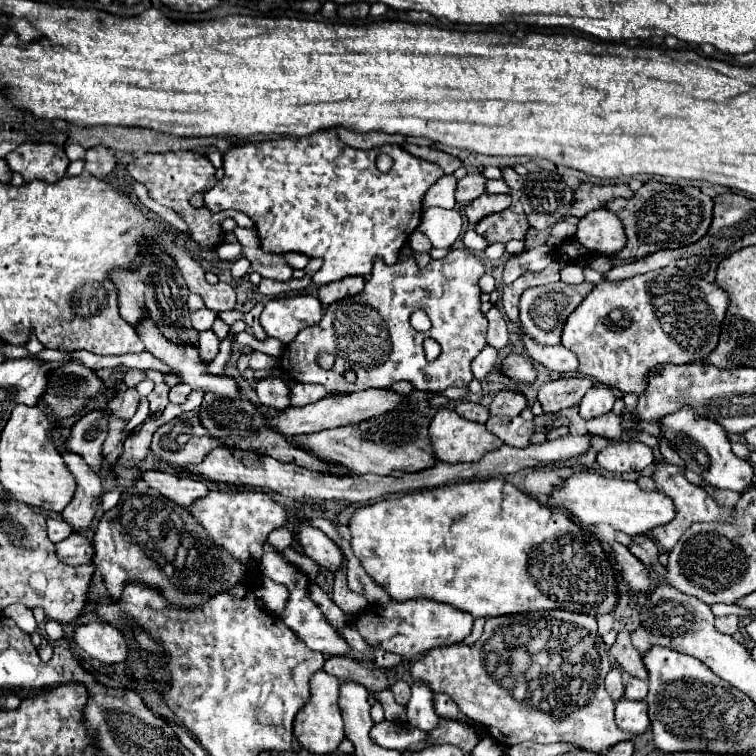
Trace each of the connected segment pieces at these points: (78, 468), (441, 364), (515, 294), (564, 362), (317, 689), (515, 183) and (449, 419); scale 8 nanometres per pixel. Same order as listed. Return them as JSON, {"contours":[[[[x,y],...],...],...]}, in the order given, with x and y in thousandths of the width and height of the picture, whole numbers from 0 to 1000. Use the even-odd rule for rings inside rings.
{"contours":[[[[79,590],[79,598],[82,598],[82,606],[85,606],[87,616],[98,627],[98,632],[103,635],[103,646],[101,646],[98,661],[85,672],[82,688],[98,704],[119,701],[119,693],[124,688],[124,680],[127,680],[127,675],[132,669],[135,638],[132,638],[130,627],[124,627],[119,622],[119,616],[106,603],[95,603],[82,590]]],[[[534,331],[529,344],[521,352],[497,349],[489,370],[484,373],[481,384],[471,392],[463,392],[458,397],[447,397],[437,402],[423,423],[423,429],[402,434],[389,452],[376,458],[376,466],[370,471],[370,489],[386,500],[392,500],[399,508],[426,508],[442,521],[463,521],[468,516],[484,516],[484,513],[513,513],[521,505],[537,503],[550,516],[579,516],[579,513],[619,513],[624,505],[624,489],[622,479],[632,471],[632,466],[643,458],[643,431],[646,423],[635,413],[635,381],[632,370],[643,362],[640,347],[622,336],[619,331],[595,331],[590,341],[585,344],[569,344],[561,354],[553,354],[550,347],[542,339],[542,331]],[[548,410],[561,410],[566,421],[571,423],[571,434],[566,439],[550,439],[540,421]],[[561,447],[574,447],[585,466],[574,479],[566,479],[561,471],[558,452]],[[423,466],[437,466],[444,471],[444,481],[439,489],[426,489],[418,481],[418,471]],[[458,487],[466,487],[471,492],[471,505],[463,508],[455,503],[452,492]]],[[[688,370],[664,381],[664,405],[667,405],[667,413],[683,429],[685,429],[685,397],[688,397],[688,389],[693,386],[693,381],[696,378]]],[[[688,442],[688,452],[693,455],[698,471],[709,479],[714,479],[717,484],[735,489],[735,492],[759,492],[765,489],[765,474],[759,471],[759,466],[754,466],[751,460],[746,460],[743,455],[738,458],[714,458],[706,455],[704,450],[696,450],[696,444]]],[[[429,886],[415,889],[410,897],[410,923],[389,950],[392,979],[415,997],[439,997],[455,979],[455,958],[447,937],[447,910],[450,910],[447,897],[431,892]]],[[[667,222],[664,225],[664,238],[672,243],[675,251],[688,251],[690,249],[690,241],[693,241],[690,233],[685,233],[677,222]]],[[[582,540],[571,556],[569,563],[569,577],[571,577],[571,595],[574,601],[593,614],[608,614],[608,611],[632,611],[643,598],[659,595],[661,590],[667,590],[667,585],[653,577],[651,571],[643,569],[640,561],[632,558],[622,558],[611,550],[606,550],[601,542],[595,540]]]]}

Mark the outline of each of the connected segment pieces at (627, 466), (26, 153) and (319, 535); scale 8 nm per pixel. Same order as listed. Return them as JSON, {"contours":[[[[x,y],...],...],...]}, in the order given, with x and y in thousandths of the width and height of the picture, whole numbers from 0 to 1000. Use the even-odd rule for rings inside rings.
{"contours":[[[[817,582],[807,585],[794,601],[791,614],[812,627],[852,622],[865,611],[865,598],[860,590],[844,582]]],[[[26,190],[19,201],[8,206],[8,214],[16,228],[24,228],[32,241],[58,238],[77,241],[87,233],[87,222],[93,217],[85,196],[74,190]]],[[[405,688],[397,690],[397,720],[402,733],[437,759],[444,759],[455,749],[455,733],[450,725],[426,701],[410,696]]]]}

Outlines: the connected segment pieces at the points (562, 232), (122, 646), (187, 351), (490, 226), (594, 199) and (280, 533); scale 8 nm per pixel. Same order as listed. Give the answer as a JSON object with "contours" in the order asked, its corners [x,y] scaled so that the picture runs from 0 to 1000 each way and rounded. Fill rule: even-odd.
{"contours":[[[[743,291],[743,294],[738,294],[738,296],[730,299],[730,312],[738,315],[741,320],[749,320],[749,317],[759,315],[759,307],[762,307],[762,299],[754,296],[754,294],[749,294],[749,291]]],[[[119,823],[114,828],[103,828],[98,847],[116,868],[138,878],[164,876],[172,862],[167,841],[143,823]]],[[[190,418],[190,423],[180,431],[180,439],[185,444],[185,450],[190,452],[193,463],[201,466],[209,476],[214,476],[217,481],[228,484],[230,489],[235,489],[235,495],[241,497],[241,503],[246,508],[251,508],[257,516],[267,516],[267,519],[286,519],[286,521],[294,521],[294,524],[304,524],[304,526],[317,526],[317,516],[312,511],[312,505],[304,500],[304,497],[280,497],[280,495],[272,495],[272,487],[275,481],[265,479],[262,474],[262,460],[251,460],[251,458],[235,458],[235,455],[225,455],[222,450],[217,450],[217,444],[209,439],[206,429],[198,423],[198,418]]],[[[667,278],[661,283],[651,283],[648,288],[643,286],[627,299],[627,304],[651,323],[653,320],[669,323],[672,317],[693,317],[698,304],[698,291],[693,283],[680,283],[675,278]]],[[[767,243],[757,254],[759,254],[759,267],[757,267],[754,283],[759,283],[762,288],[772,288],[778,280],[796,275],[804,265],[839,259],[839,254],[833,251],[831,243],[802,243],[802,246]]],[[[370,696],[370,698],[360,701],[360,706],[357,706],[354,717],[357,717],[357,720],[360,720],[360,722],[368,728],[368,730],[373,730],[373,728],[378,728],[378,725],[384,722],[386,709],[384,709],[384,704],[381,704],[376,696]]]]}

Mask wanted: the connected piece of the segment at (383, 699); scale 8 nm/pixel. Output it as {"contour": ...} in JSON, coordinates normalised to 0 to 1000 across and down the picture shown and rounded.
{"contour":[[[516,913],[495,915],[495,923],[497,923],[497,929],[505,931],[508,944],[511,944],[511,952],[516,952],[516,955],[534,955],[534,952],[537,952],[537,937],[529,934],[529,931],[521,926],[521,921],[519,921]]]}

